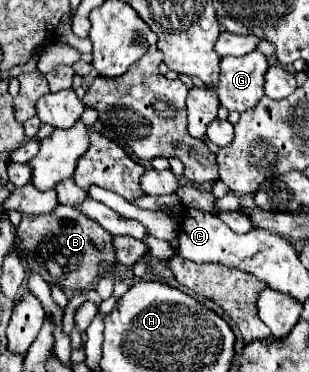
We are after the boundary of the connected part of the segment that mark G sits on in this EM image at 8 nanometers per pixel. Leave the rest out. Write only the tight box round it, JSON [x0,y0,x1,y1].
[217,51,267,113]

